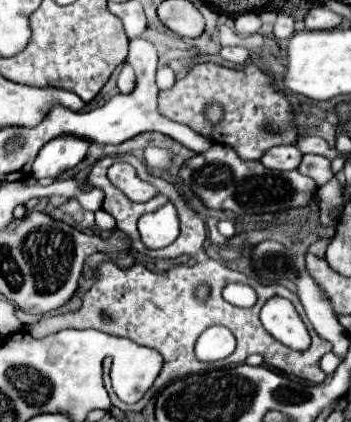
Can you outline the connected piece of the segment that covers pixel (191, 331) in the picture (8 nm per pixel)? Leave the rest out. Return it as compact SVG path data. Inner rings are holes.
M123 154L123 156L107 156L107 158L101 158L89 178L87 178L87 184L93 186L93 188L101 188L105 192L105 200L103 200L103 210L109 212L115 222L117 222L117 228L119 230L125 230L125 234L129 234L131 238L131 248L141 252L141 254L147 254L152 258L157 259L171 259L181 256L181 254L189 254L191 258L195 258L197 263L195 265L182 264L173 267L173 270L169 270L169 274L153 274L149 272L147 268L141 263L135 263L131 268L127 270L121 270L117 268L115 264L111 262L101 262L97 268L95 268L95 284L91 286L91 290L87 290L87 294L83 296L83 306L75 312L75 314L61 314L61 316L55 316L55 322L59 320L61 322L61 328L95 328L95 330L101 330L111 335L129 338L135 340L137 344L153 348L157 350L161 356L163 356L163 368L151 388L151 392L159 392L163 390L169 382L177 380L177 378L183 378L183 376L189 376L189 374L195 374L195 372L201 372L201 370L213 370L213 368L221 368L221 366L229 366L229 364L241 364L245 362L245 358L249 354L261 354L265 358L265 364L279 370L279 372L285 372L285 374L291 374L291 376L297 376L297 378L303 378L307 382L313 382L313 384L321 384L325 380L325 374L321 372L319 368L319 358L327 352L331 352L331 342L323 340L319 334L315 332L309 322L304 309L300 303L297 294L289 292L287 288L283 286L259 286L255 278L251 276L245 276L241 272L235 272L235 270L229 270L225 264L221 262L215 262L215 260L209 260L207 254L203 252L203 238L205 238L205 222L187 206L187 202L183 200L181 192L171 184L167 182L165 178L159 178L159 176L153 176L145 164L141 160L137 160L133 154ZM115 162L129 162L131 166L135 166L137 170L137 176L153 186L159 188L157 196L153 196L149 202L131 202L119 188L115 188L109 178L107 178L107 168ZM169 198L173 198L173 204L177 208L177 214L179 214L179 222L181 222L181 234L179 238L161 248L161 250L149 250L143 246L141 238L139 238L139 232L137 232L137 220L141 214L145 212L153 212L157 210L157 206L165 204ZM201 282L207 282L211 286L211 294L207 298L207 302L197 302L195 298L195 288L197 284ZM229 282L241 282L241 284L249 284L255 288L257 292L257 302L255 306L251 308L239 308L239 306L233 306L229 302L223 300L221 296L221 290L225 284ZM271 296L283 296L283 298L289 298L295 306L301 319L308 327L312 342L311 348L305 350L305 352L295 352L287 346L283 346L281 342L277 342L261 324L259 320L259 310L261 306L271 298ZM101 312L107 312L111 314L111 322L105 322L99 318ZM213 324L223 324L227 328L233 330L235 338L237 338L237 348L231 356L227 356L225 360L219 360L219 362L213 362L213 364L207 364L207 362L201 362L197 360L195 356L195 342L199 338L199 334L203 330L207 330L209 326Z

